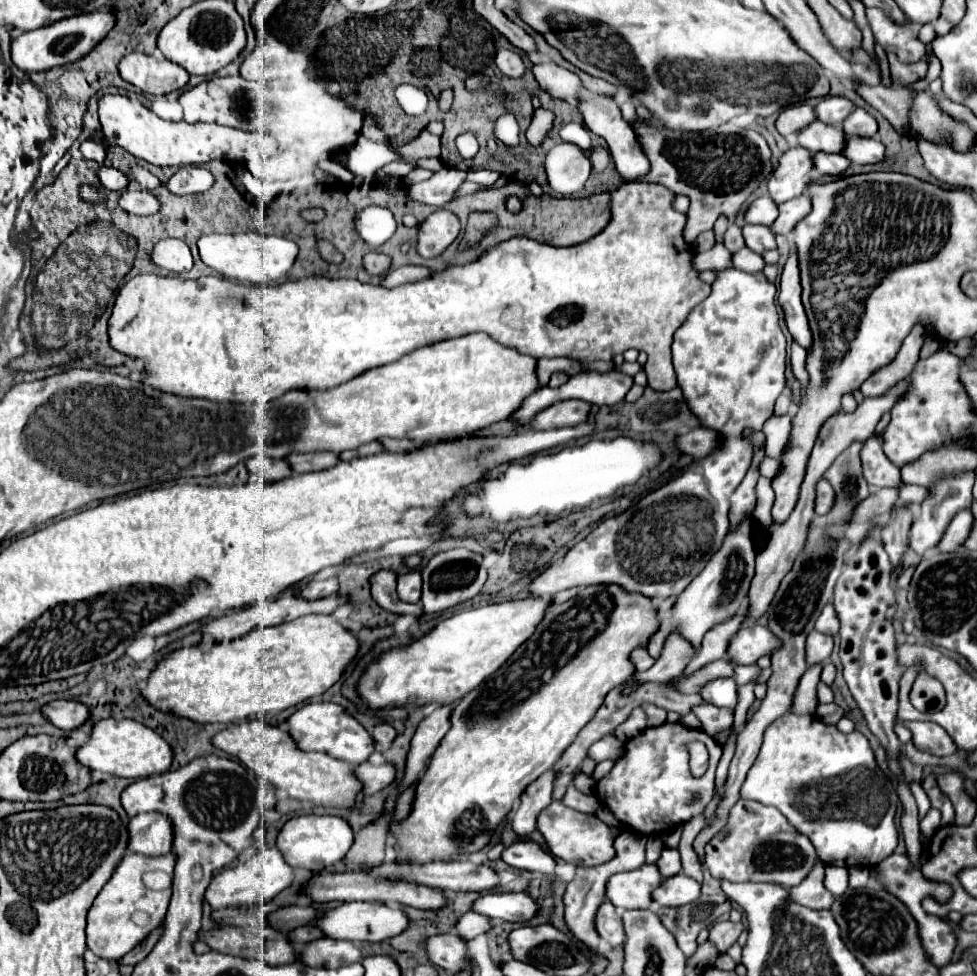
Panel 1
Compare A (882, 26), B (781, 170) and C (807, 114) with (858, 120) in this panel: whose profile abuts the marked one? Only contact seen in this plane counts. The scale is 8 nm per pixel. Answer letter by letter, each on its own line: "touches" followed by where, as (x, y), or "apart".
A: apart
B: apart
C: apart

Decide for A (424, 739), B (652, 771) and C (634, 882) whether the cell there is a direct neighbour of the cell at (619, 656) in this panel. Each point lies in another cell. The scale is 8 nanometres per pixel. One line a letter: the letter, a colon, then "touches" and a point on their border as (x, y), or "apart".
A: touches (441, 738)
B: apart
C: apart

